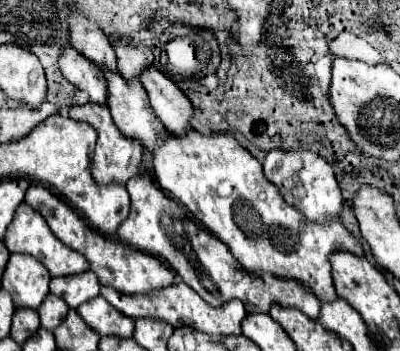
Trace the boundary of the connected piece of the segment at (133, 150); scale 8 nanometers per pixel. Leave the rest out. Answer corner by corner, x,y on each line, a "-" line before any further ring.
83,104
83,106
71,106
69,110
69,118
73,120
79,120
79,122
87,122
91,124
99,138
97,138
97,146
95,146
95,158
93,158
93,172
95,172
95,182
97,184
127,184
129,178
137,176
139,174
139,164
141,164
141,158
143,158
143,146
137,142
137,140
131,140
131,138
125,138
123,134
119,134
111,114
109,114
109,108
105,106
97,106
97,104

